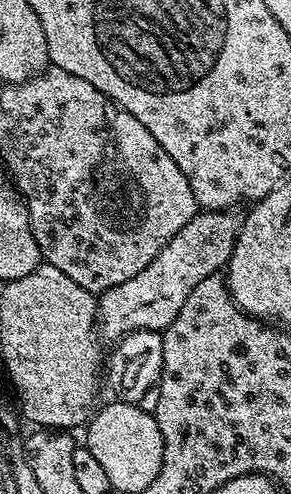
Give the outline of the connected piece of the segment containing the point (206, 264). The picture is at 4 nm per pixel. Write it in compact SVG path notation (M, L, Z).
M203 210L169 240L161 252L137 276L103 291L97 298L97 330L110 340L118 340L138 330L164 331L177 320L177 312L189 300L189 292L209 276L220 273L231 259L235 236L241 225L238 217L226 210Z

